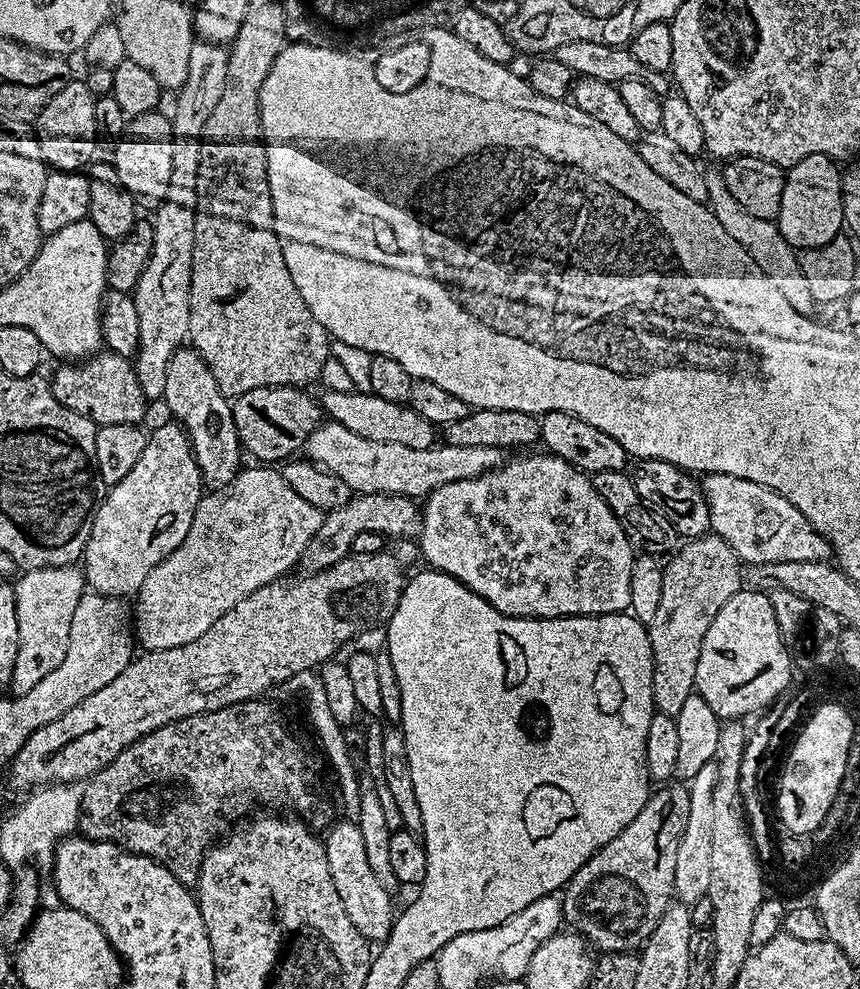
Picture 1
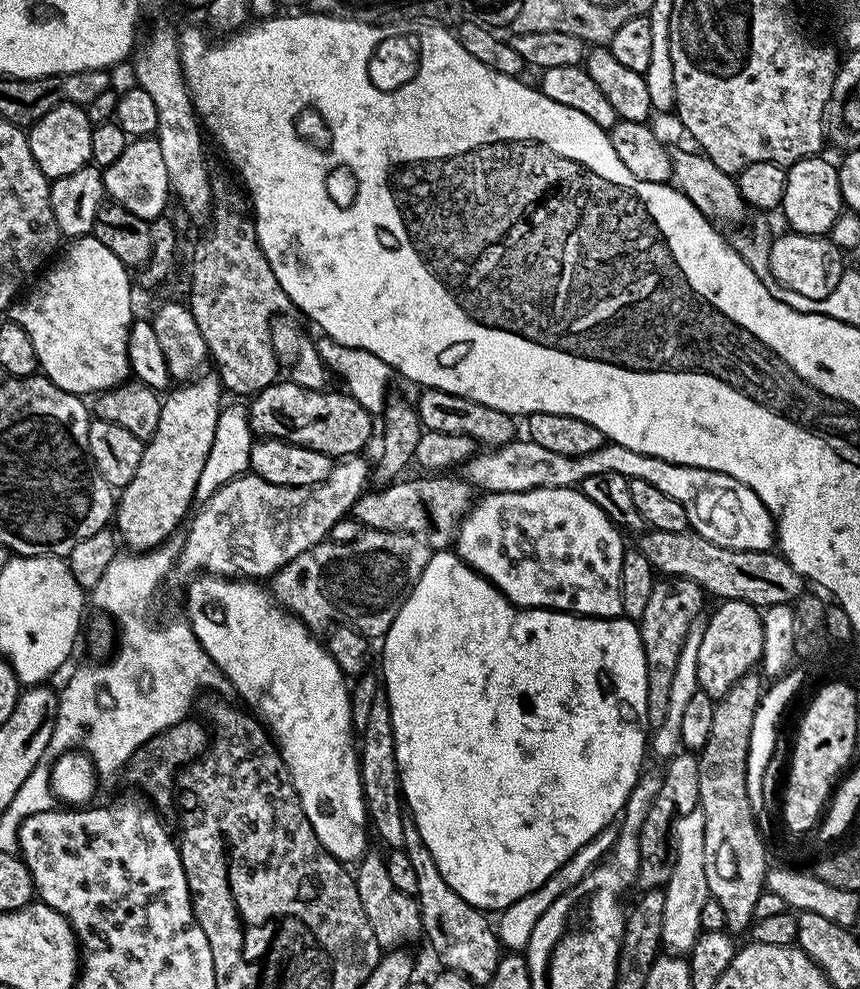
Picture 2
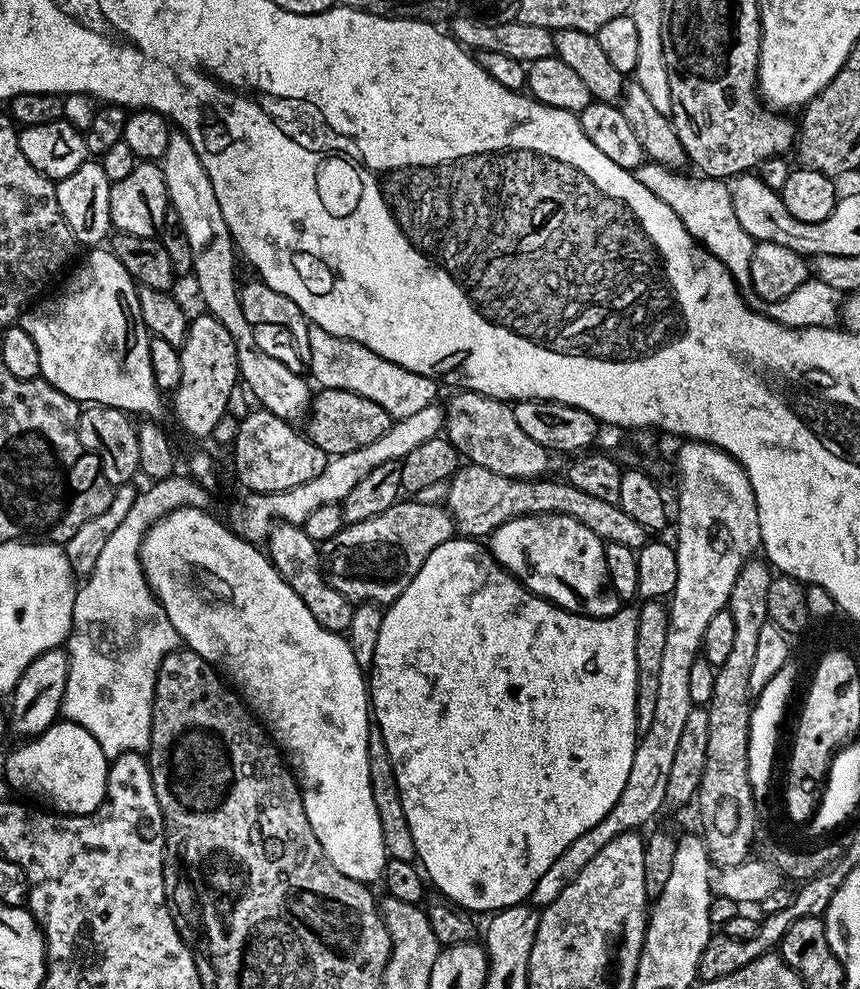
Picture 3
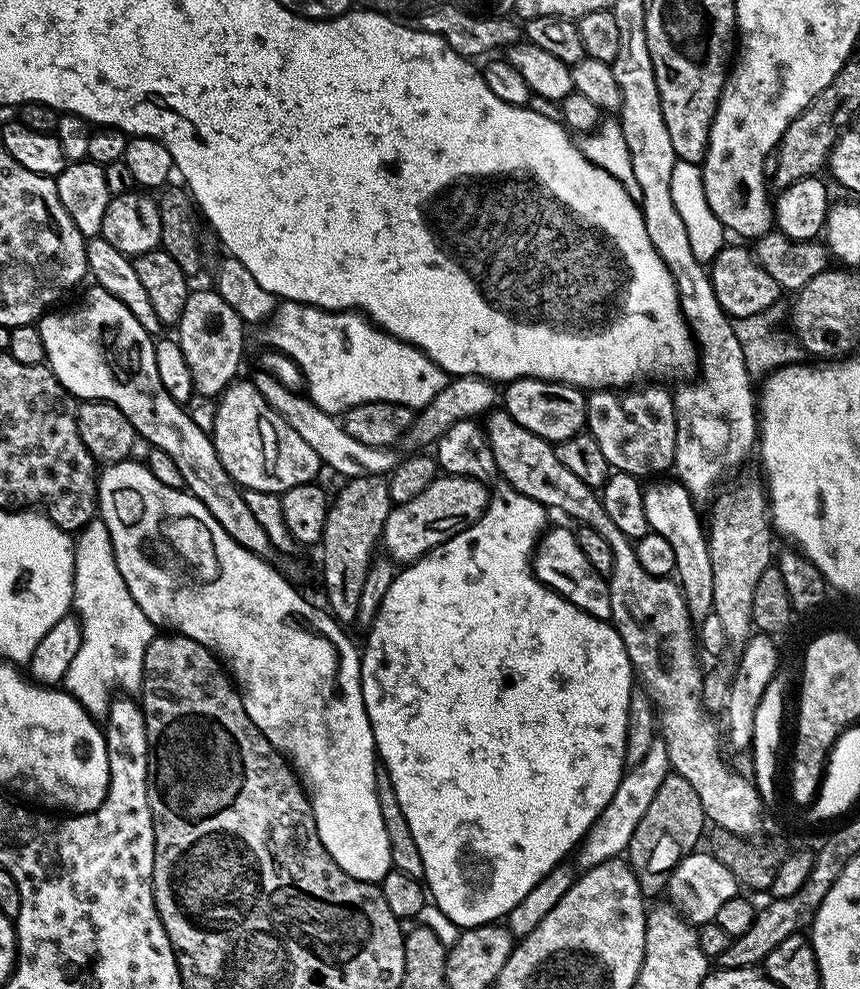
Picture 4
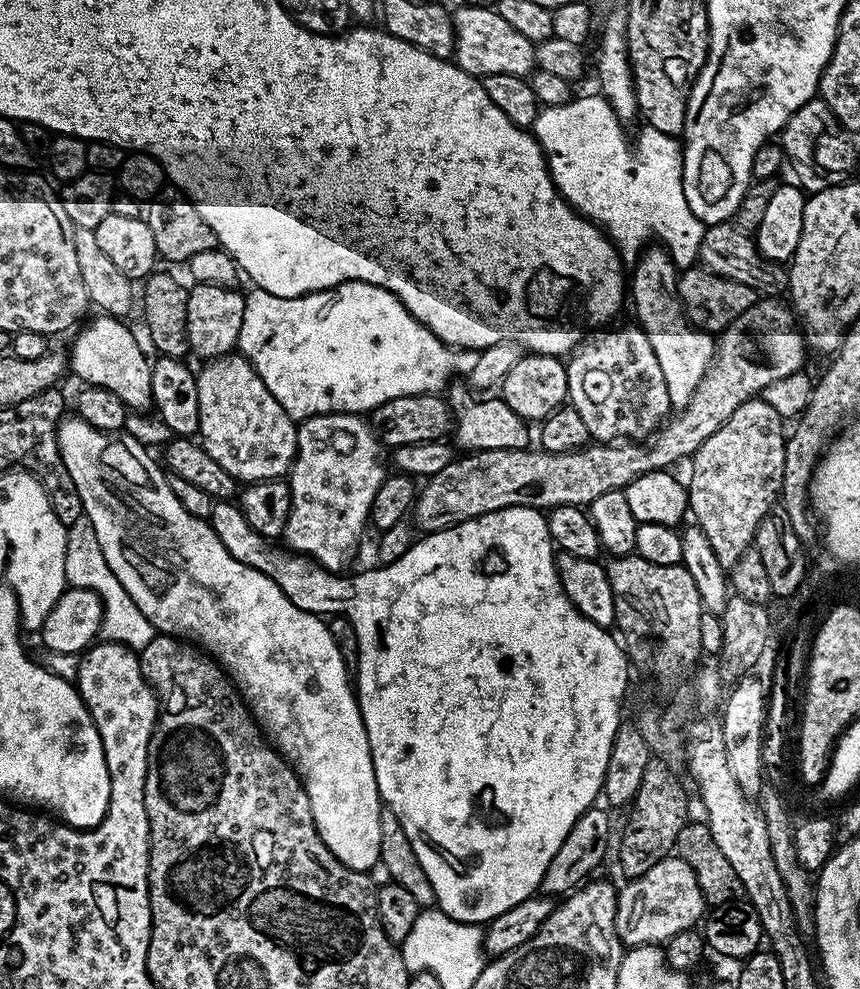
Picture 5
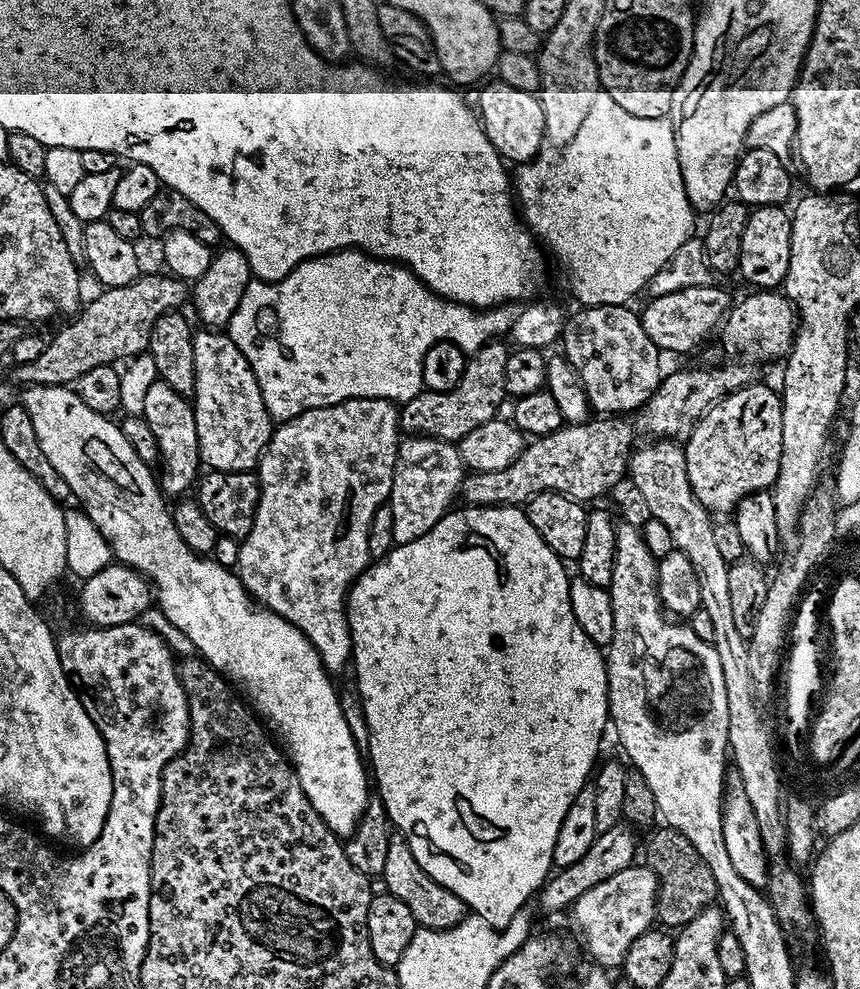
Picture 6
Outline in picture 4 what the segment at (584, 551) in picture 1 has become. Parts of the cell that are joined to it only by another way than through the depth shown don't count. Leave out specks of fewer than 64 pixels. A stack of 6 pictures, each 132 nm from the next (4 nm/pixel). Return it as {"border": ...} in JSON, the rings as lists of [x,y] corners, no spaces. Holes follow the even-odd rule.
{"border":[[[552,528],[541,535],[534,553],[534,571],[543,584],[586,614],[599,620],[611,617],[608,580],[600,576],[598,570],[590,566],[590,562],[586,562],[586,554],[582,554],[582,546],[578,546],[578,538],[573,529]]]}

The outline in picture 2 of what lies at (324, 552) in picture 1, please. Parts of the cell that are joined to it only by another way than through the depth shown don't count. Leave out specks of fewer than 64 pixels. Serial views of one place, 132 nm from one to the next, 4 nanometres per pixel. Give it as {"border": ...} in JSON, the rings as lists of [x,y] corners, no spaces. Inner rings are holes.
{"border":[[[456,474],[416,475],[420,476],[413,480],[400,478],[393,484],[365,490],[358,502],[354,502],[350,516],[368,530],[414,534],[429,549],[451,549],[460,523],[464,521],[464,513],[474,503],[474,489]]]}

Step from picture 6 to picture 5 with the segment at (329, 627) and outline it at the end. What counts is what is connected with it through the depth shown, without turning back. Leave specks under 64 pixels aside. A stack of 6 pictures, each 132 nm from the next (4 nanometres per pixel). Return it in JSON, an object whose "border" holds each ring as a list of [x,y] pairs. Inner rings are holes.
{"border":[[[327,412],[321,416],[310,416],[299,421],[296,429],[296,458],[286,477],[290,507],[282,540],[291,551],[308,556],[321,564],[329,572],[339,573],[352,560],[356,547],[360,544],[360,535],[364,524],[369,523],[372,515],[374,494],[382,486],[386,475],[384,464],[380,461],[382,445],[363,415],[354,412]]]}

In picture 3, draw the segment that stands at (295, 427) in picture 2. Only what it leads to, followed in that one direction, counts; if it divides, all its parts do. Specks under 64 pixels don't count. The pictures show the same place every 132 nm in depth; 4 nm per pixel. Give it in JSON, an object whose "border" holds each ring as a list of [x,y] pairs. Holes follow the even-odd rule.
{"border":[[[320,388],[311,397],[311,407],[306,415],[306,435],[331,458],[350,454],[350,450],[362,450],[362,446],[382,438],[382,434],[390,430],[392,421],[392,415],[382,410],[378,402],[370,402],[370,398],[362,398],[350,390]]]}

